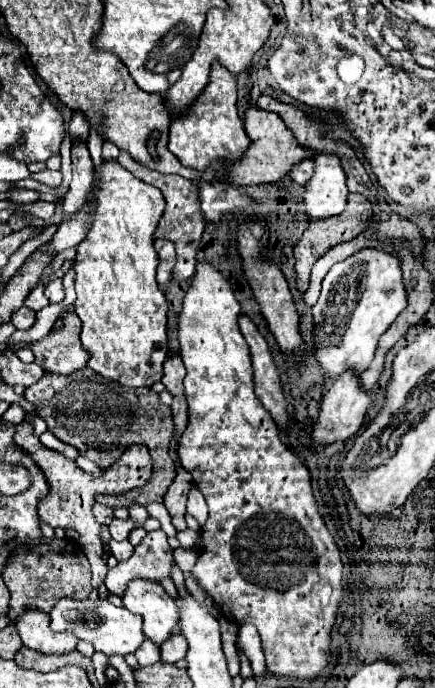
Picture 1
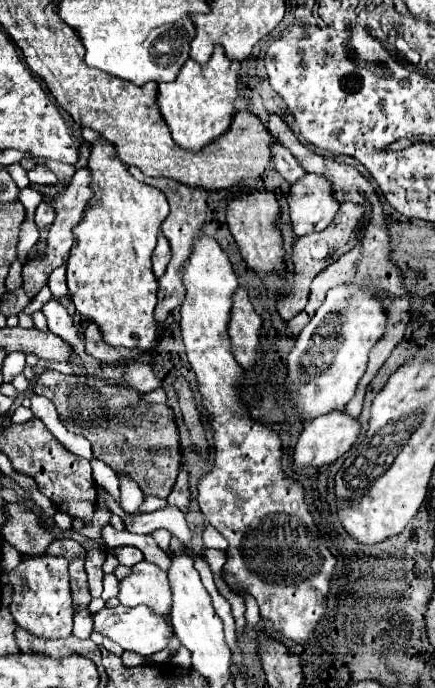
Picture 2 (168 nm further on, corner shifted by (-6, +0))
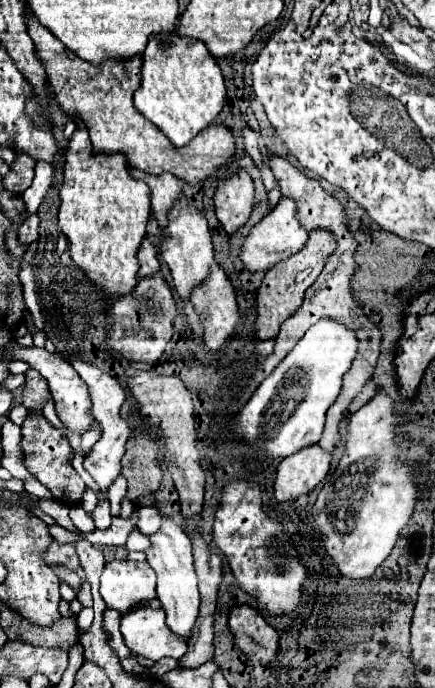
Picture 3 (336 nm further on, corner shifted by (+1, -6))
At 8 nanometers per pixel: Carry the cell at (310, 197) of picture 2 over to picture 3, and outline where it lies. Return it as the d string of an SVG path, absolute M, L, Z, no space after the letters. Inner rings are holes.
M280 198L278 206L252 228L252 232L244 242L240 258L248 270L260 272L296 254L298 250L302 250L302 246L306 246L306 242L308 242L308 230L300 226L300 220L296 220L296 202L292 202L292 198Z

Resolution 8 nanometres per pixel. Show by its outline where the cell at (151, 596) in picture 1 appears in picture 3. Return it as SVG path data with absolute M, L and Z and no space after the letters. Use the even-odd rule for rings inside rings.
M112 560L102 572L100 594L108 608L128 612L156 598L156 572L148 562Z

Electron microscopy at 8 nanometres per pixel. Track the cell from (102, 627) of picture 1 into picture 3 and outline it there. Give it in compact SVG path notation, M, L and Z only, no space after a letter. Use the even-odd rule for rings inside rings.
M140 606L122 614L120 632L134 656L154 662L164 656L182 658L188 650L186 640L168 630L162 608L154 610L150 606Z

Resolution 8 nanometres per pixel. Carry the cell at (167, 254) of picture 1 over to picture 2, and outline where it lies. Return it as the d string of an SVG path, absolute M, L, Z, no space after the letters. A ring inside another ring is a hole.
M159 234L157 246L155 246L153 258L151 258L151 262L153 262L153 274L155 274L157 278L165 272L169 260L171 260L171 248L169 248L169 242L167 242L167 238L165 238L163 234Z

